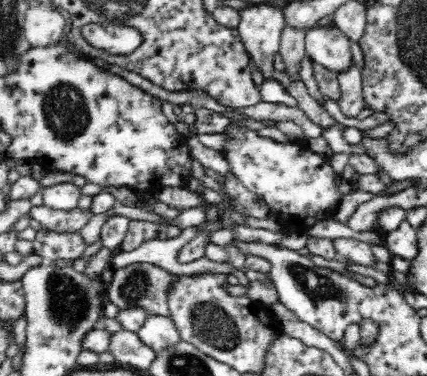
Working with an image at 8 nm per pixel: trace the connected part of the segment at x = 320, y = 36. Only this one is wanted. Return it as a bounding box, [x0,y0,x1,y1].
[305,26,352,73]

